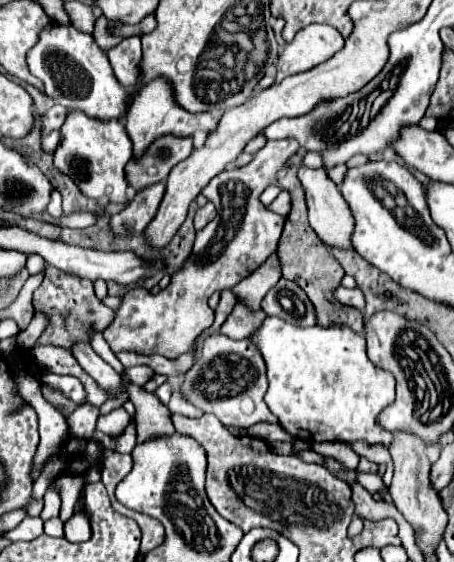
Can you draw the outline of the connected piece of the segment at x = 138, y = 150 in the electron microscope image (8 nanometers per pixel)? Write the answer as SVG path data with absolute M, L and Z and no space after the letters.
M154 78L150 80L134 98L134 102L130 104L130 110L126 114L126 132L134 144L134 154L142 154L150 142L160 136L160 134L176 134L176 136L192 136L196 130L204 130L210 132L214 130L218 118L210 116L210 114L190 114L188 110L182 110L182 106L178 106L178 102L174 102L174 92L170 86L168 78Z

